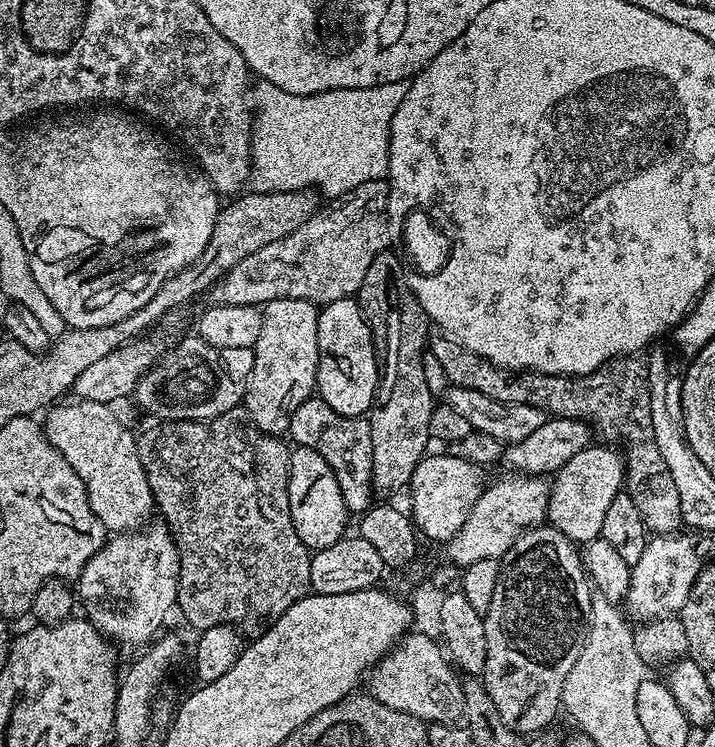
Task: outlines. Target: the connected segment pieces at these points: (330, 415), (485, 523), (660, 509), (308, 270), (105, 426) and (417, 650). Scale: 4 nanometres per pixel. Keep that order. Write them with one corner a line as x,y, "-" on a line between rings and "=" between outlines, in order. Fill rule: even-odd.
314,394
294,410
287,435
293,436
299,447
318,450
318,454
326,458
326,466
330,466
330,470
334,470
334,478
338,478
349,513
363,514
373,506
374,438
370,438
370,426
364,416
338,414
338,410
330,410
324,399
=
508,474
497,484
489,483
484,493
474,502
474,510
466,518
466,526
447,545
447,559
455,567
465,568
483,559
503,559
510,546
523,534
525,528
545,523
548,499
552,493
549,481
543,475
=
439,330
429,331
427,351
438,358
453,388
478,390
478,394
486,394
503,404
518,402
534,406
553,417
583,420
597,437
604,439
601,441
605,445
618,445
624,457
624,488
634,500
647,531
672,534
679,529
676,527
681,527
678,486
674,486
670,466
666,466
662,450
658,450
658,438
654,438
648,366
643,359
640,361
639,355
616,356
585,376
555,376
549,372
533,372
530,368
517,370
491,364
=
385,179
375,180
374,182
363,183
362,186
358,186
349,195
339,197
337,199
336,206
330,210
327,208
320,209
315,215
310,217
308,221
304,222
302,226
294,230
292,234
272,242
260,250
255,251
254,254
247,255
246,258
242,258
241,262
238,262
232,267
220,281
217,281
211,289
211,296
213,295
213,301
218,304
226,305
246,305
248,307
253,306
263,306
268,304
270,301
277,301
278,298
298,298
300,301
310,301
311,304
317,306
323,306
329,304
332,301
338,301
346,296
353,297
357,295
360,291
362,279
366,278
366,273
370,270
370,265
374,262
374,258
380,252
387,251
391,245
391,240
389,238
389,222
388,222
388,183
=
77,398
72,402
57,403
47,413
49,416
42,420
45,436
54,450
74,466
74,474
82,478
90,510
94,510
98,522
102,522
109,533
123,534
143,529
153,519
154,501
138,454
137,437
134,432
132,436
131,430
116,417
116,408
111,403
=
409,631
371,669
366,680
366,684
372,687
369,688
370,694
382,702
382,706
390,706
390,710
402,710
402,714
410,714
428,724
459,725
465,719
461,677
450,663
445,649
437,641
436,645
430,637
416,631

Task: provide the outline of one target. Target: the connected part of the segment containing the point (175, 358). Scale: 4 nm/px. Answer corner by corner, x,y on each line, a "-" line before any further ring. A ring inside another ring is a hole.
192,334
185,340
163,353
160,360
137,382
134,391
136,404
144,412
156,416
157,421
165,420
213,420
218,414
226,414
226,410
237,407
243,401
244,392
248,388
248,379
252,373
254,358
252,348
215,348
208,344
199,334

